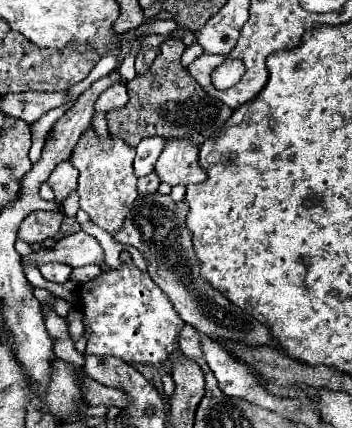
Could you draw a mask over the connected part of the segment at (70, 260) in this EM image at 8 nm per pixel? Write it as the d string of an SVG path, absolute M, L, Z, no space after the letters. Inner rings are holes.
M76 232L58 240L54 248L34 252L30 258L24 258L24 262L34 266L40 266L46 262L62 262L72 268L78 268L86 264L102 264L104 250L94 236L86 232Z

